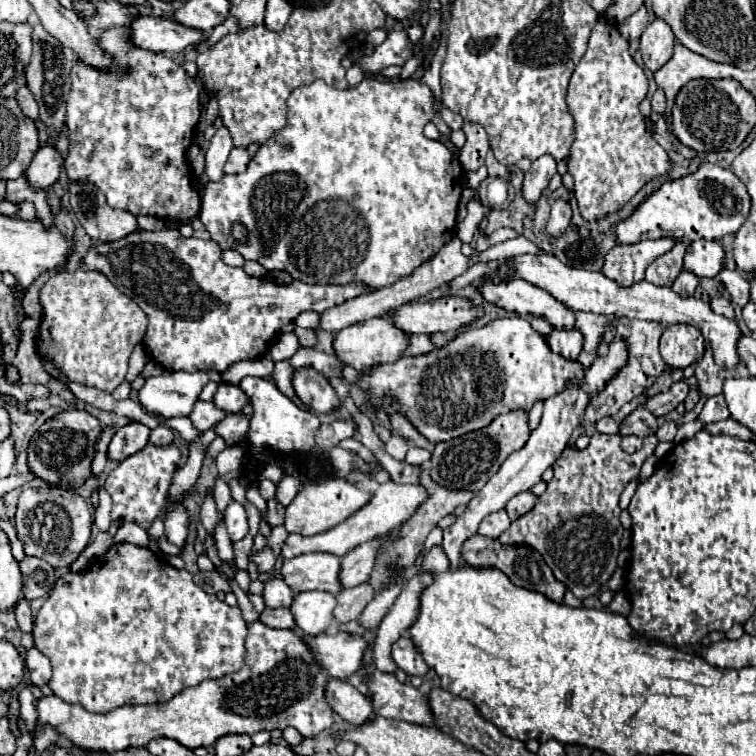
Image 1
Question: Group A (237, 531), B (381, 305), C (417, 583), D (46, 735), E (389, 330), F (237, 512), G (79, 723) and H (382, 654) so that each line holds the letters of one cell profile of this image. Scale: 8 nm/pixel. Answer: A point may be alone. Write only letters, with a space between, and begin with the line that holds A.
A F
B
C H
D
E
G

